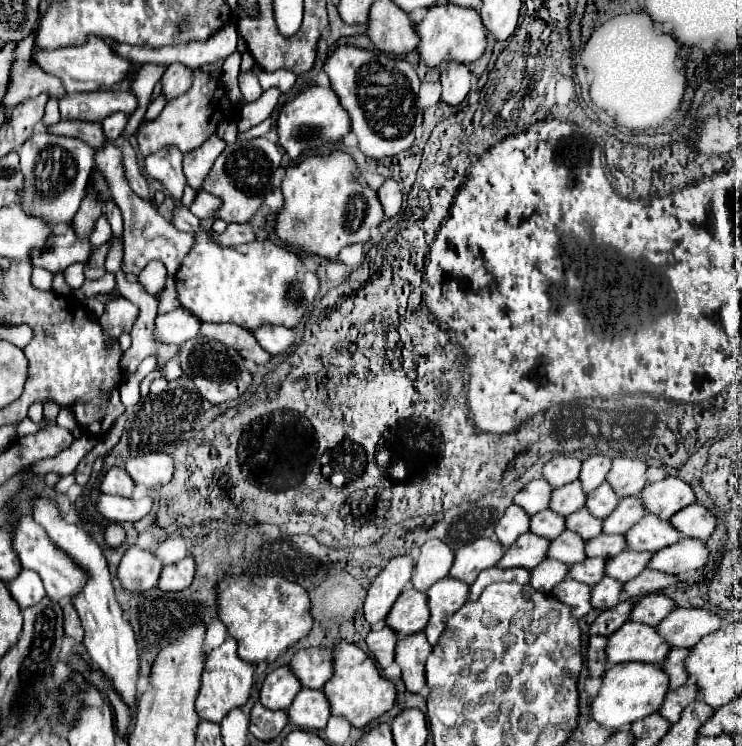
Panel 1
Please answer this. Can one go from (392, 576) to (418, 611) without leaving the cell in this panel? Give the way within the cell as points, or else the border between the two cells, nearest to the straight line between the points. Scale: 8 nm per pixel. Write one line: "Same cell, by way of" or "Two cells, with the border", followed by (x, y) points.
Two cells, with the border (384, 623), (386, 615), (389, 615), (396, 599), (410, 585)

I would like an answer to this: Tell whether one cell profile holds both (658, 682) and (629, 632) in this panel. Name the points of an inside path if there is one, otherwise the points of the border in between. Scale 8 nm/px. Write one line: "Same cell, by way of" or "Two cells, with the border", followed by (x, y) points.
Two cells, with the border (607, 666), (614, 666), (620, 663), (629, 662), (649, 663), (650, 665), (662, 666)

